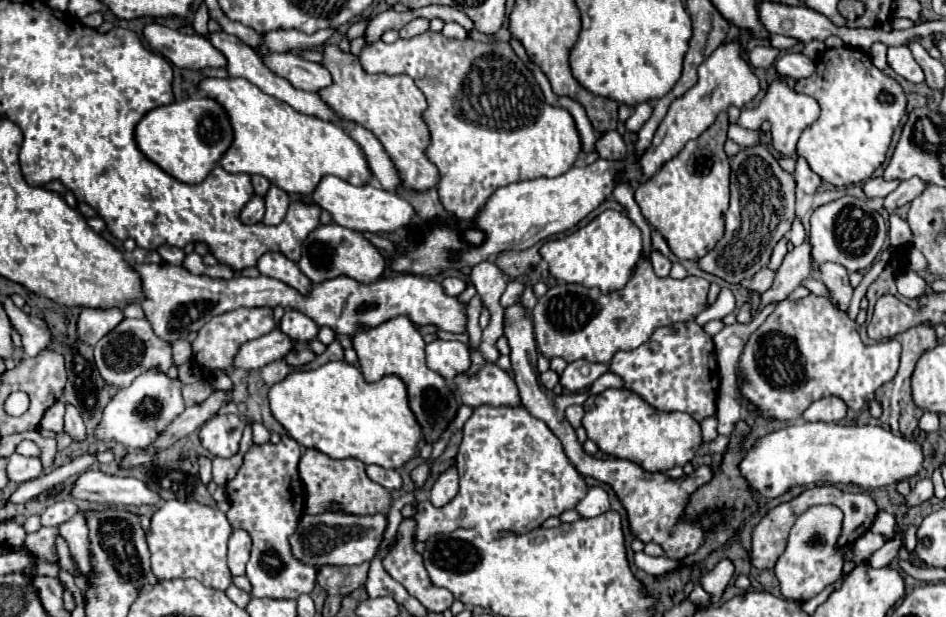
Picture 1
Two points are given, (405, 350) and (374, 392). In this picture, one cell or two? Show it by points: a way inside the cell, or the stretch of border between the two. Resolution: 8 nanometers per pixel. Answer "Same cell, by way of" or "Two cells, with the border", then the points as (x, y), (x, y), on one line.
Two cells, with the border (357, 365), (368, 383), (380, 381), (386, 375), (396, 375), (396, 377), (402, 379), (408, 392), (408, 405), (422, 430), (423, 443)

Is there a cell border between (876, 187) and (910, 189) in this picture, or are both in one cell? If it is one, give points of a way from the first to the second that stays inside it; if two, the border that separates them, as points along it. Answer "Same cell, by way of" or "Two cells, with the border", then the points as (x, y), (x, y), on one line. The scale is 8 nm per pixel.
Two cells, with the border (881, 202), (890, 193), (892, 193), (892, 191), (895, 191), (901, 182)

